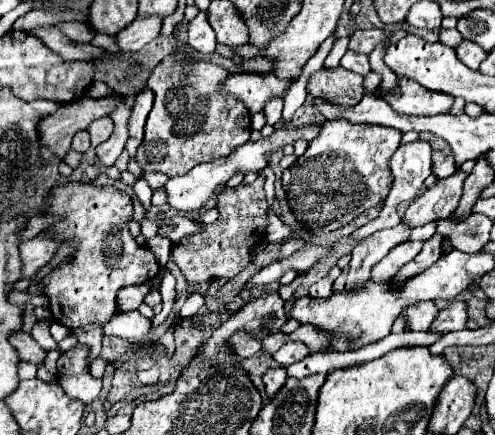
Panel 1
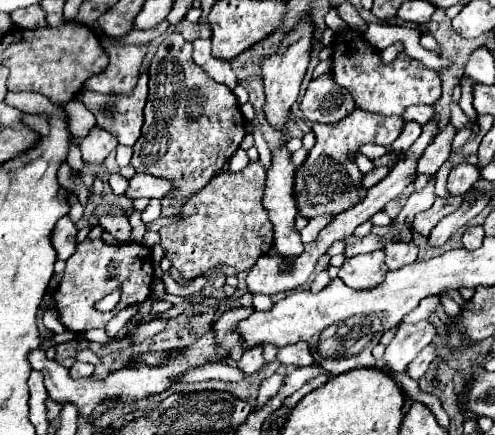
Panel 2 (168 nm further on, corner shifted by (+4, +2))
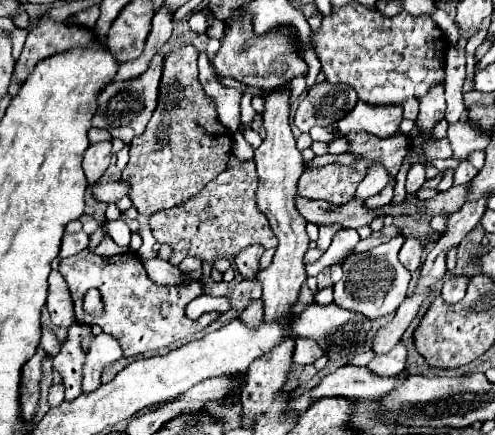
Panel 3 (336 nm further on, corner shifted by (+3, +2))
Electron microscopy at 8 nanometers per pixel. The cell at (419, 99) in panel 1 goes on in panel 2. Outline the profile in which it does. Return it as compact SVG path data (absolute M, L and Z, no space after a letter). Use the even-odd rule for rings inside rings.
M345 29L335 35L333 57L331 57L331 75L333 79L353 93L353 99L359 109L381 113L381 115L403 115L409 105L435 105L441 97L441 77L437 71L427 69L417 59L407 53L397 53L391 63L381 63L381 51L371 47L363 35L357 35L353 29Z

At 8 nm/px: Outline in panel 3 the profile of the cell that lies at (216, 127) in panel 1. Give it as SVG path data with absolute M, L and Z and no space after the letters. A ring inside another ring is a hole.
M188 43L176 47L164 57L158 105L150 117L150 123L146 125L146 131L140 137L134 137L134 141L130 143L130 161L122 171L122 181L128 181L132 185L130 197L140 215L154 215L156 211L172 209L196 197L214 177L218 177L226 169L228 157L232 153L232 133L220 123L216 103L204 93L204 87L198 81L196 59L198 49Z

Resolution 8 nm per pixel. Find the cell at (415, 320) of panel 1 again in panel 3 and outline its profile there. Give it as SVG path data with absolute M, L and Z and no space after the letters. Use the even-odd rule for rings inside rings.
M464 275L464 277L450 277L450 279L444 281L440 295L442 295L442 299L444 299L446 305L454 305L454 303L462 301L462 297L464 297L464 293L466 293L468 279L470 279L470 277Z

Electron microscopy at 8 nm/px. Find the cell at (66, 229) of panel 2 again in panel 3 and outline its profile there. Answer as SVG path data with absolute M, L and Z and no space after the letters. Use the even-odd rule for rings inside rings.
M84 231L80 233L66 233L64 239L62 239L62 247L60 247L60 257L70 257L70 255L76 255L80 253L82 249L86 249L90 243L88 235Z

